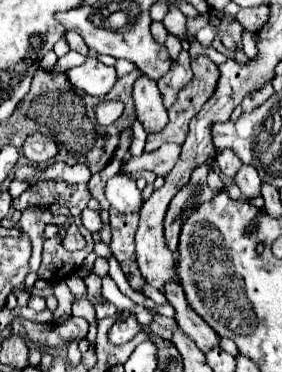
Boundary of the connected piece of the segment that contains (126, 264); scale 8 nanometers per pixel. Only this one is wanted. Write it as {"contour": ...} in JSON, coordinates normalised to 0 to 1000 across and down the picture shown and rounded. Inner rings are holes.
{"contour":[[[390,565],[390,602],[397,602],[397,677],[418,694],[475,785],[504,790],[496,774],[518,769],[518,753],[489,726],[475,683],[475,629],[489,618],[489,575],[426,575],[418,565]]]}

